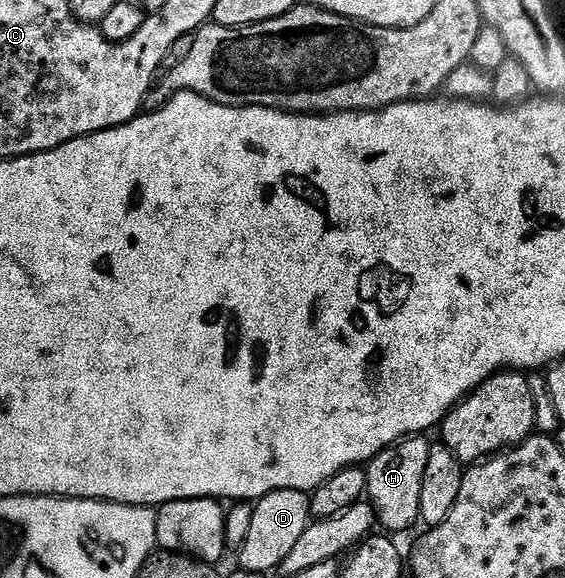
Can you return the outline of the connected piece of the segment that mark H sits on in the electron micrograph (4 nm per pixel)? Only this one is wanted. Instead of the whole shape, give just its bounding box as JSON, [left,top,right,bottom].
[367,435,431,532]

